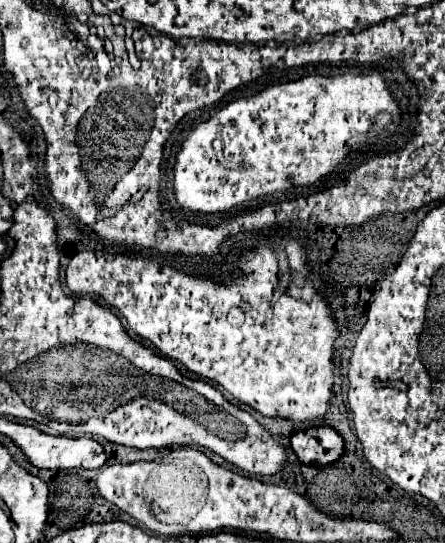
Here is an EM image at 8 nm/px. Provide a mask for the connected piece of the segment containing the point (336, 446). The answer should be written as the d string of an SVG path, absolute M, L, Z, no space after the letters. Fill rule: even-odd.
M313 427L291 437L291 447L305 465L323 467L341 459L345 451L343 437L331 427Z

